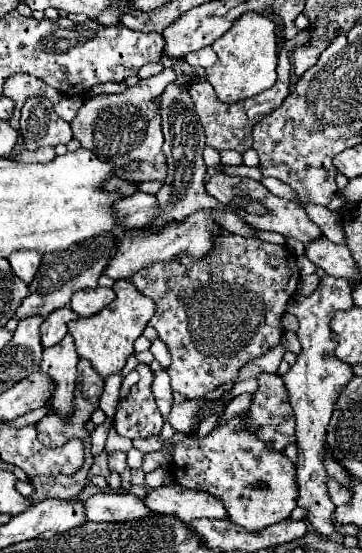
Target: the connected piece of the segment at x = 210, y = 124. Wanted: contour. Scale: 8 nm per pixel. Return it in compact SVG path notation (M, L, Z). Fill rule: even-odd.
M280 51L280 55L278 55L278 81L276 81L274 87L270 87L268 91L264 91L256 97L238 101L234 105L232 103L222 103L220 99L216 99L214 89L210 87L208 81L192 83L188 89L190 89L190 95L194 99L196 111L200 115L200 123L206 131L206 145L214 147L216 151L236 149L238 153L244 153L252 147L252 127L254 127L254 123L258 123L264 115L278 109L282 105L282 101L290 95L290 61L288 61L288 53Z

